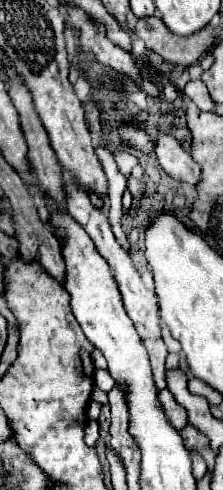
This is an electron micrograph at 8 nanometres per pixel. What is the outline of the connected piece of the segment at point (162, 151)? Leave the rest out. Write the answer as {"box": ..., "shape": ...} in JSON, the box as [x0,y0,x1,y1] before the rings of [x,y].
{"box":[157,136,201,186],"shape":[[[161,136],[161,142],[157,144],[157,158],[163,166],[163,170],[179,180],[179,182],[187,182],[191,186],[197,186],[201,180],[201,168],[199,164],[191,158],[189,152],[185,152],[181,148],[181,144],[171,138],[171,136]]]}

